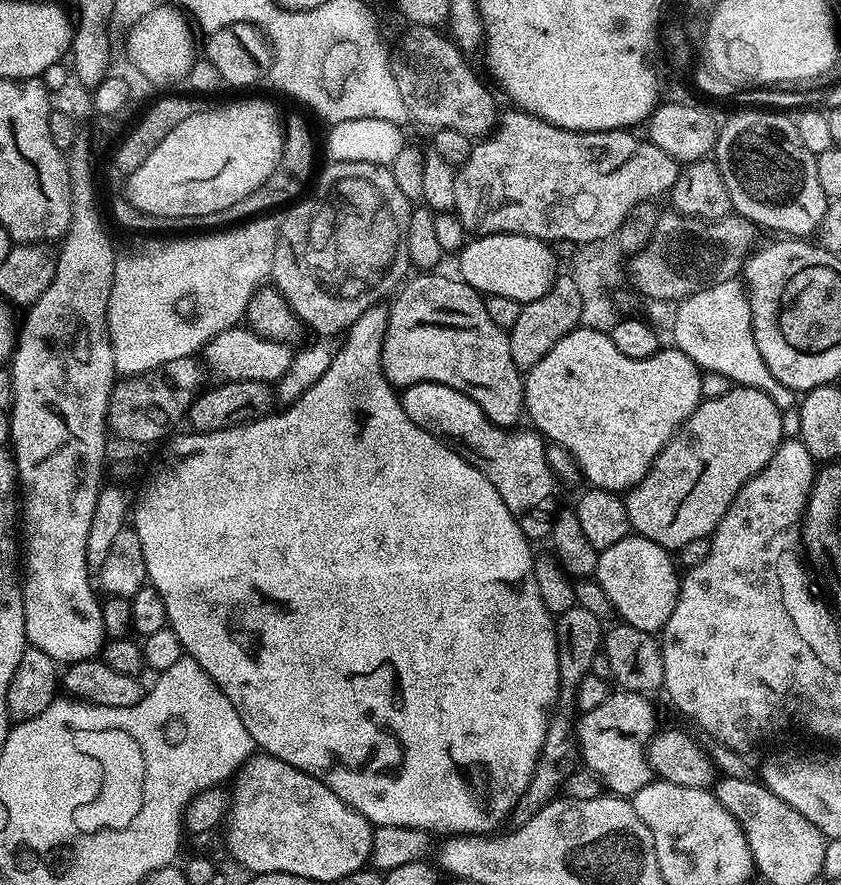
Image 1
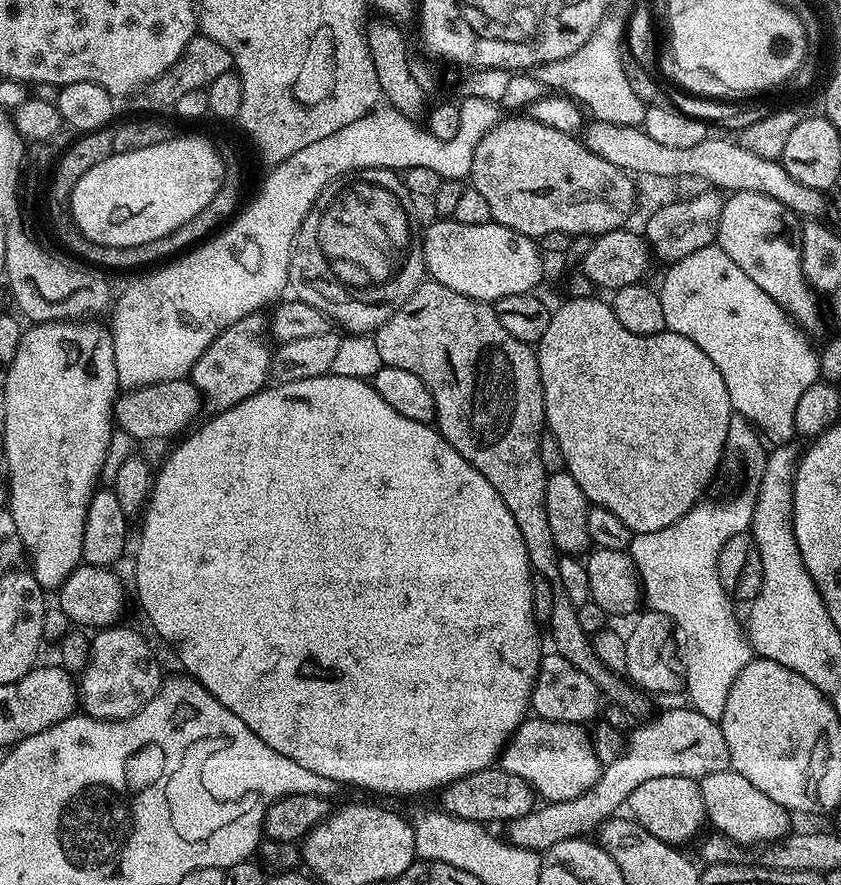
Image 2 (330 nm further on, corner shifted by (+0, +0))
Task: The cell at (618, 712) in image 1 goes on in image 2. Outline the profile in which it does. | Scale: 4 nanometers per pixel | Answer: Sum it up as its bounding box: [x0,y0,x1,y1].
[498,718,602,802]

